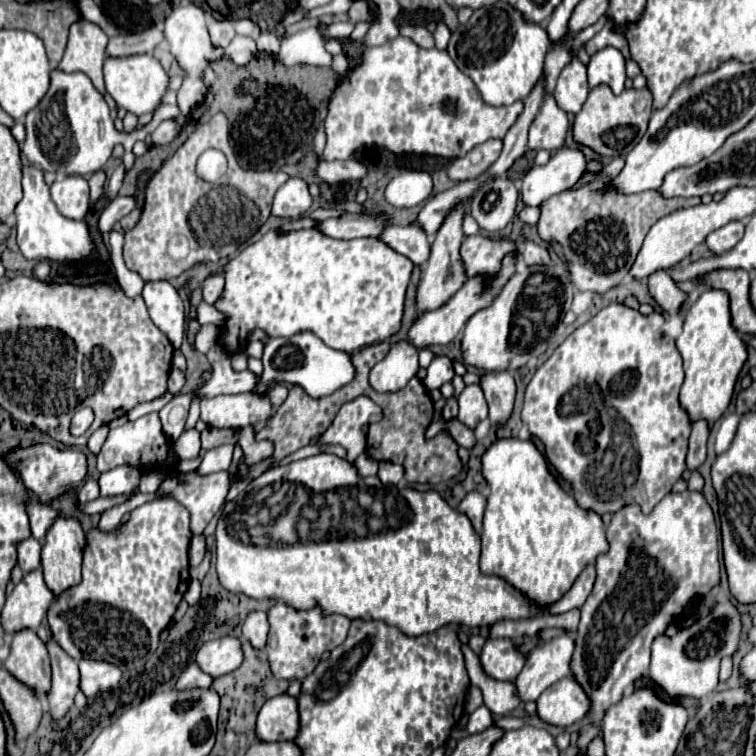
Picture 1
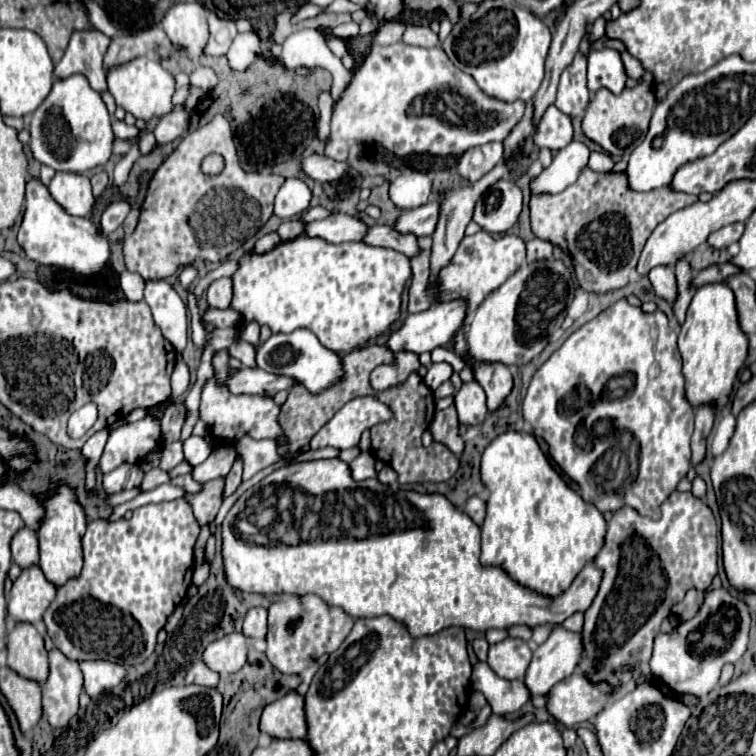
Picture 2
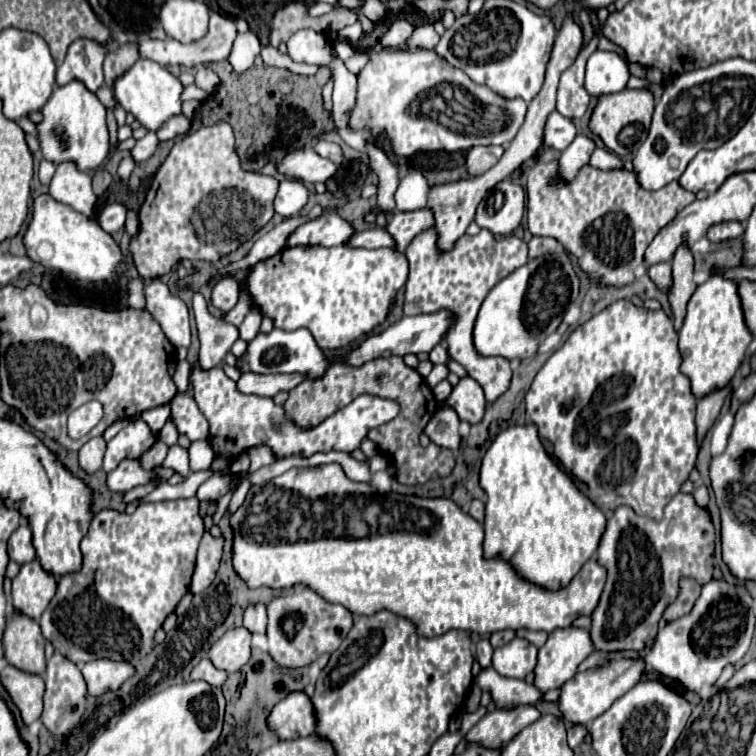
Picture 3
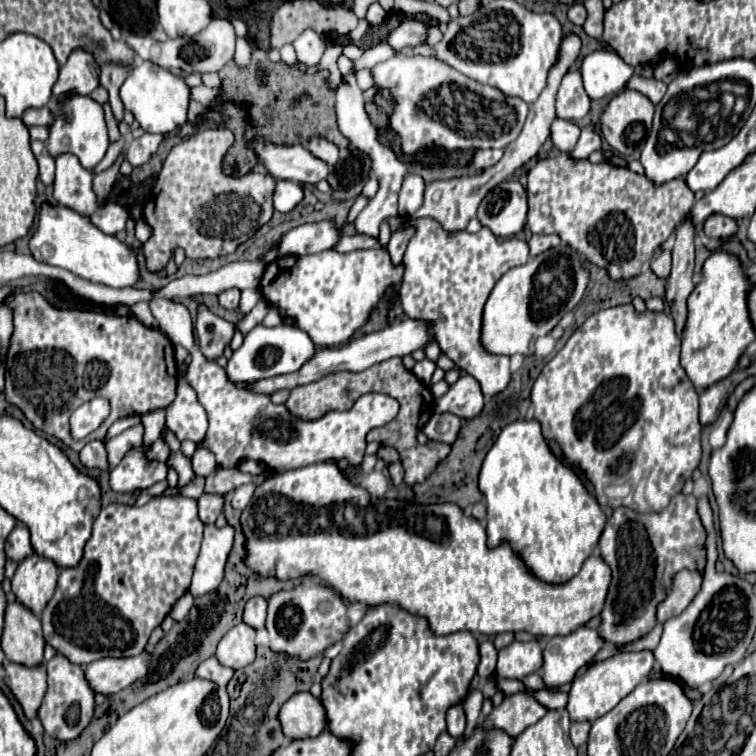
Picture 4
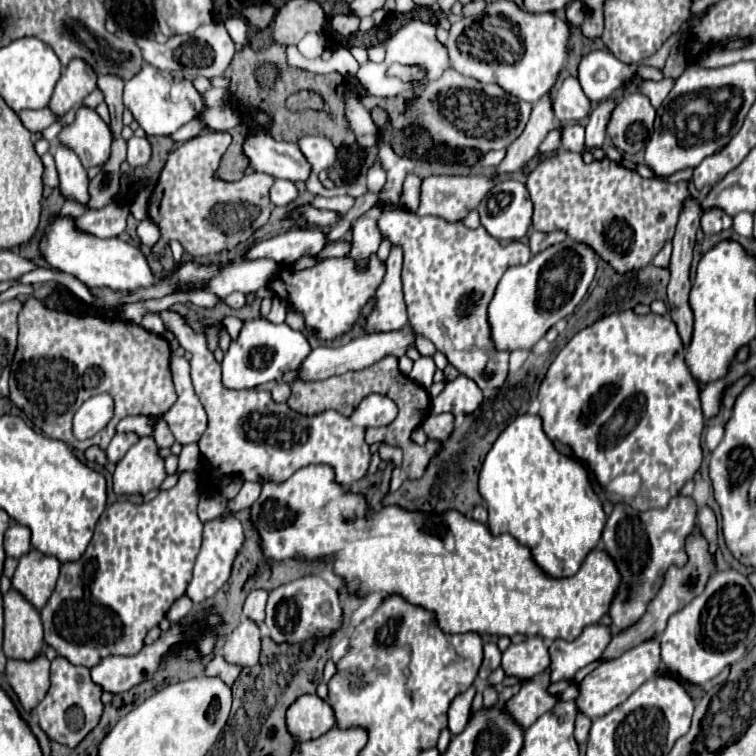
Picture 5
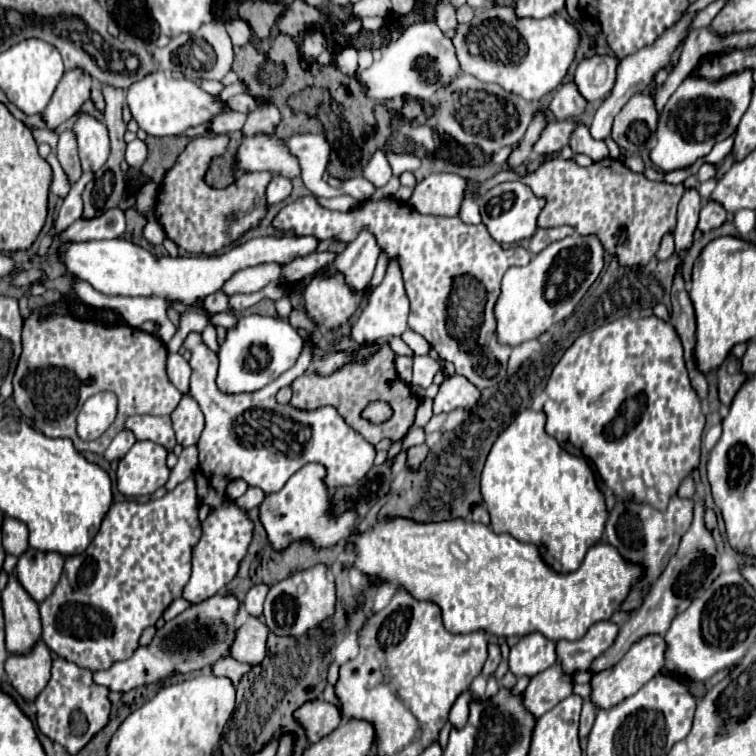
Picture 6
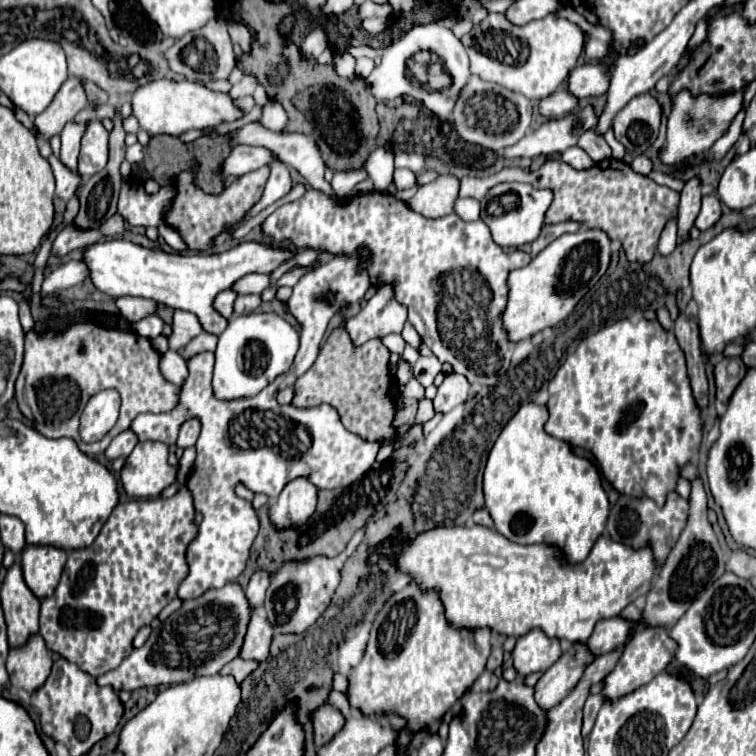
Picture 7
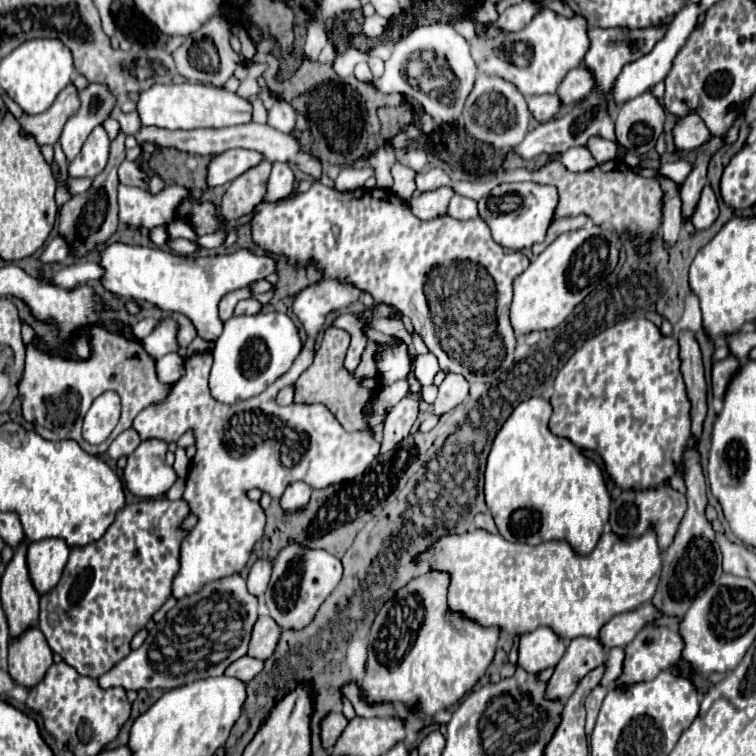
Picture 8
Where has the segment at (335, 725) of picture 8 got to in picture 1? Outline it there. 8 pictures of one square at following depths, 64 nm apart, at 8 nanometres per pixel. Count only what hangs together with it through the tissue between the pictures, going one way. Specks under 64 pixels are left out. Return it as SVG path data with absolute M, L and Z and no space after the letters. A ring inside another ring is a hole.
M280 694L270 698L260 714L256 724L256 734L264 742L294 740L300 732L300 714L298 700L290 694Z

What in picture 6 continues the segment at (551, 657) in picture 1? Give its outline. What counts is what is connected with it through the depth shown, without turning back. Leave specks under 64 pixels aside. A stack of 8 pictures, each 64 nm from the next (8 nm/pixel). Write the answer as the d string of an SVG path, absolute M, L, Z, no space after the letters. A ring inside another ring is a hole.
M596 622L584 638L576 640L576 642L566 642L560 640L556 644L556 652L558 652L558 660L562 662L564 672L572 674L576 670L588 670L588 666L592 664L594 658L598 658L602 652L606 652L616 636L618 636L620 628L614 622Z

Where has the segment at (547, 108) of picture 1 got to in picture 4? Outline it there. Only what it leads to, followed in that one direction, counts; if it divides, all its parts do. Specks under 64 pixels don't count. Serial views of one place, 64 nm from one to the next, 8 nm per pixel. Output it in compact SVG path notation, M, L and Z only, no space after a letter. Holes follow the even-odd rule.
M556 118L550 128L550 138L558 150L572 152L572 148L576 146L576 140L580 138L580 128L574 122Z

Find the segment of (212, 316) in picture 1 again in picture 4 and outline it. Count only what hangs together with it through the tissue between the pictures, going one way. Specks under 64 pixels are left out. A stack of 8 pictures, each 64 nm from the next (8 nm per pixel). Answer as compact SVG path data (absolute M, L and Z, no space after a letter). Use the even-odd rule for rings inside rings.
M256 288L244 290L244 292L242 292L242 300L240 300L240 308L238 308L238 310L244 312L244 314L250 312L250 310L256 306L256 302L260 300L260 296L262 296L262 294L260 294Z

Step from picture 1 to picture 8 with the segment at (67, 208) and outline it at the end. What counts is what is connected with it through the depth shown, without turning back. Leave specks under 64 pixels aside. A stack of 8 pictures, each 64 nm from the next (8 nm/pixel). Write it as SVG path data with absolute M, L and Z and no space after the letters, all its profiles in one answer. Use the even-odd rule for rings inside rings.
M90 82L84 90L78 92L78 96L80 96L80 108L72 118L68 118L64 132L60 136L60 144L68 162L78 156L92 128L104 124L104 120L112 114L118 102L116 94L106 84L100 82Z

